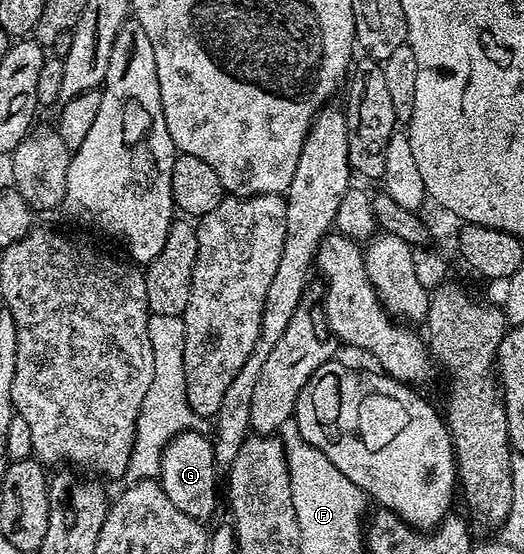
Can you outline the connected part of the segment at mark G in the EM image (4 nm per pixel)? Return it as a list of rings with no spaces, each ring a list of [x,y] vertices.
[[[199,429],[185,430],[170,439],[161,456],[158,481],[170,496],[174,508],[186,512],[186,516],[208,520],[216,510],[216,473],[218,467],[209,435],[199,434]]]

